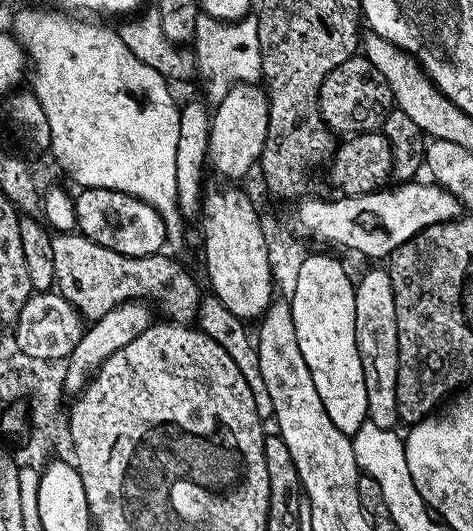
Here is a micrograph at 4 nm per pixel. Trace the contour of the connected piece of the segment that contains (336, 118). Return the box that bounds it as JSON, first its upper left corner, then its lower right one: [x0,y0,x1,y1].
[321,55,395,135]

